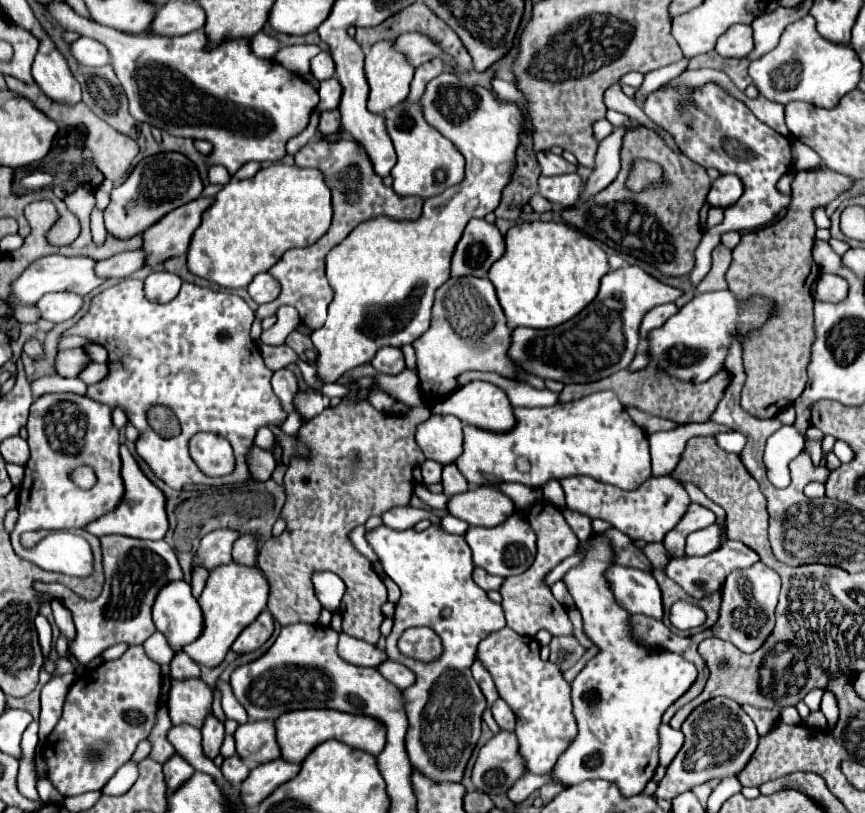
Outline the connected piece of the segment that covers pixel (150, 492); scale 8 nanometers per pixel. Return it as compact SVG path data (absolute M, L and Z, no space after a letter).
M121 445L121 477L125 485L125 493L121 503L109 511L107 515L85 525L85 531L101 537L101 535L129 535L135 539L163 539L167 533L167 517L165 517L165 495L143 475L135 457L129 453L125 445Z

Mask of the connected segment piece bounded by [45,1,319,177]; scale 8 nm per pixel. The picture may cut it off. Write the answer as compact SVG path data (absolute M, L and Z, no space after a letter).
M49 1L45 9L63 29L91 37L109 49L113 71L121 81L125 95L129 97L129 113L133 119L149 123L151 127L167 131L169 135L209 141L213 145L213 151L205 157L205 163L209 167L223 165L231 177L247 161L279 161L285 155L287 139L299 135L307 127L309 117L319 103L317 91L309 83L305 83L301 75L289 73L273 59L253 57L249 39L233 39L229 43L221 43L211 51L203 51L207 39L201 29L173 39L155 37L149 33L129 37L125 33L117 33L115 29L99 25L93 19L77 15L65 1Z

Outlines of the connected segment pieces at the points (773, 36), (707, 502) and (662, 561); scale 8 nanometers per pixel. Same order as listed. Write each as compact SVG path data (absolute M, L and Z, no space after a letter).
M805 1L805 3L799 3L795 7L777 7L771 13L765 13L765 15L757 17L751 23L755 47L747 55L747 59L759 59L767 51L771 51L779 43L779 37L783 35L785 27L789 23L805 17L809 13L809 9L811 9L811 1Z
M683 483L683 487L685 487L685 491L689 493L691 501L695 501L695 503L699 503L699 505L707 507L707 509L711 509L711 511L717 515L717 523L723 523L723 509L721 509L721 507L717 507L711 499L707 499L707 497L705 497L705 493L703 493L697 485L693 485L693 483Z
M647 543L643 547L643 555L651 561L651 565L665 567L671 561L671 555L663 549L663 543Z

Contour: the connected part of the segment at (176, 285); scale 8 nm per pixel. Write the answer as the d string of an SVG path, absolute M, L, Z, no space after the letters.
M153 271L145 279L145 297L153 303L169 303L181 289L181 279L167 271Z

